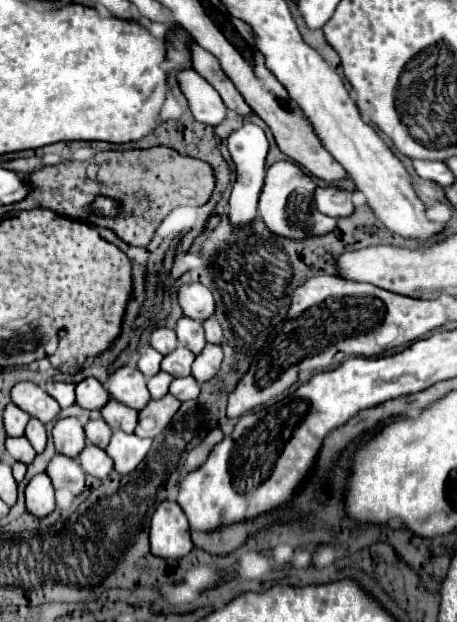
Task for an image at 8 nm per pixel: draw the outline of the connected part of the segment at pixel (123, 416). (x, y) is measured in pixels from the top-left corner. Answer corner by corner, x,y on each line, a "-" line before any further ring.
110,400
102,410
102,418
108,422
112,430
124,430
128,434
134,432
138,422
138,412
118,400

